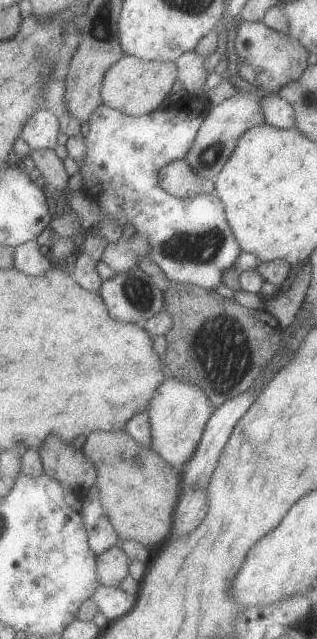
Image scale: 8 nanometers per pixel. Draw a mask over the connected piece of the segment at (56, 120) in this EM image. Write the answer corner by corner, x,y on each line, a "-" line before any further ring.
40,109
27,122
26,130
21,134
33,149
55,149
59,146
59,136
63,131
62,123
56,112

